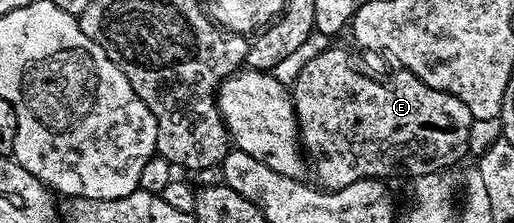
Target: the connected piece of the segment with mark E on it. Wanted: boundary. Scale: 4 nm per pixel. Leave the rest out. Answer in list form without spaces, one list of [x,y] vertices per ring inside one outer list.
[[[329,47],[323,49],[318,55],[314,55],[314,59],[310,59],[310,63],[306,63],[306,67],[302,67],[302,71],[296,76],[295,81],[291,82],[290,92],[292,95],[292,105],[296,109],[296,122],[300,125],[300,140],[303,148],[306,150],[307,156],[311,158],[310,165],[316,168],[316,177],[321,186],[325,190],[331,191],[341,189],[350,183],[360,181],[364,177],[373,179],[389,179],[388,177],[408,177],[415,179],[423,177],[429,172],[430,167],[444,167],[440,165],[452,165],[455,161],[460,161],[464,157],[464,153],[469,152],[468,140],[470,139],[470,127],[473,118],[470,115],[470,107],[466,107],[466,103],[462,103],[462,99],[458,99],[449,93],[443,93],[437,89],[424,85],[422,79],[418,79],[407,71],[396,71],[389,81],[375,81],[372,77],[363,77],[354,66],[348,62],[348,57],[340,49]]]

